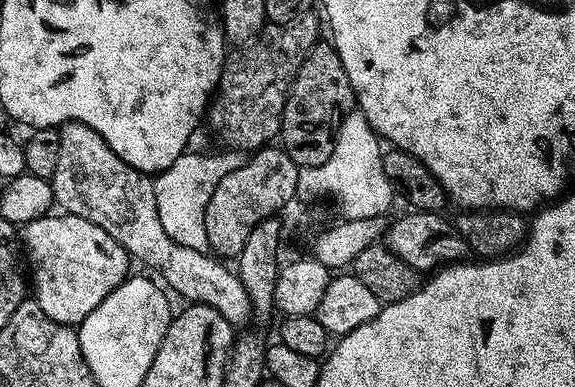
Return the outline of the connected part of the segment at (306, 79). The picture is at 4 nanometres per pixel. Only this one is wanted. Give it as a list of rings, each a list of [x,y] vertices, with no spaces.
[[[328,41],[316,42],[302,61],[292,88],[288,90],[278,136],[284,152],[301,169],[317,167],[322,165],[322,161],[330,161],[338,129],[355,107],[356,95],[352,92],[350,77],[346,77],[346,69],[336,48]]]

